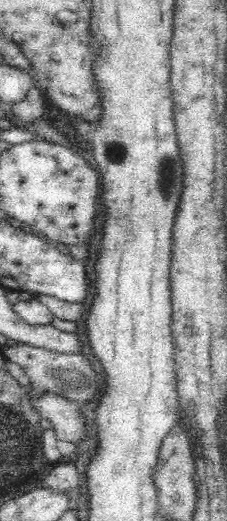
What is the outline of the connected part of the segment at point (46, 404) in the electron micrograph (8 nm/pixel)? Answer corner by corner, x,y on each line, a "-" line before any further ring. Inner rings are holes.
28,391
28,396
39,416
50,421
58,439
74,444
88,439
88,429
84,418
80,416
78,403
70,401
66,396
50,392
31,396

